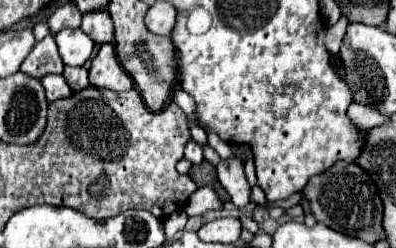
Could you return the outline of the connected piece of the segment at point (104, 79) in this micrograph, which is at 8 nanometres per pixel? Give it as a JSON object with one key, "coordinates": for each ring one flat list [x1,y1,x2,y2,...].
{"coordinates":[[102,43,98,55,92,59,90,83,112,91,128,91,130,87,134,87,134,81,120,65,112,43]]}

